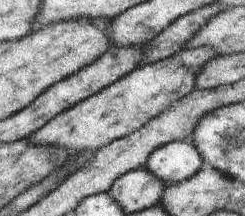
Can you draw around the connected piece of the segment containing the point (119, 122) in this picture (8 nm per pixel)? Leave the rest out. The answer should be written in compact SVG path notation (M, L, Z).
M192 47L160 61L140 65L116 83L110 84L102 91L56 115L38 131L29 135L30 141L34 145L40 143L62 149L66 147L72 154L86 149L95 152L106 147L115 139L126 137L140 129L152 117L160 115L171 108L172 103L180 101L194 91L200 69L218 55L212 47Z

